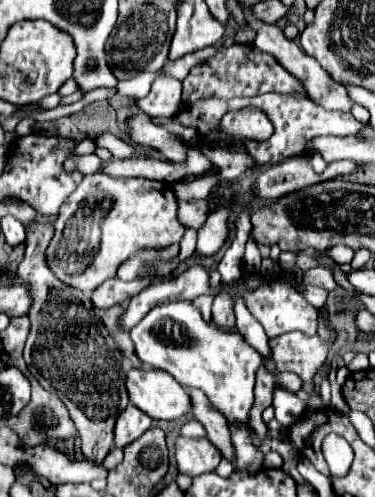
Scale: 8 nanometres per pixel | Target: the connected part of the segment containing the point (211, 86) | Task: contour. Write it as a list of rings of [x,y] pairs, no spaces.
[[[232,45],[228,49],[220,49],[206,65],[192,67],[188,77],[182,81],[182,99],[184,103],[194,103],[198,99],[220,97],[230,99],[234,95],[260,95],[268,91],[286,91],[286,93],[304,93],[304,85],[290,75],[270,53],[260,51],[254,45]]]

